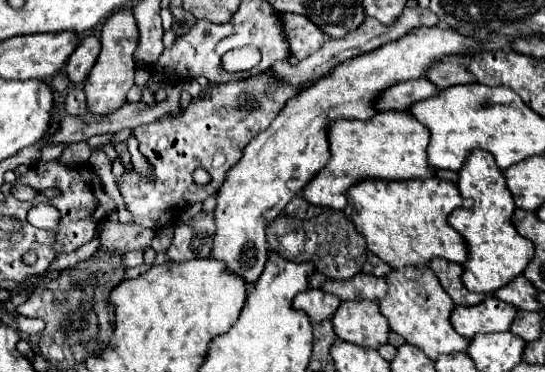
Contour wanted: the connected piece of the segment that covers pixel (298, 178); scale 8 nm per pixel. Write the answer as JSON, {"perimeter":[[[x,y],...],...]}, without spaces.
{"perimeter":[[[439,25],[433,27],[419,27],[413,29],[411,33],[399,37],[397,41],[391,41],[387,45],[381,45],[379,49],[371,53],[361,53],[357,57],[351,57],[349,61],[343,61],[333,69],[329,75],[321,77],[315,85],[305,87],[301,93],[291,97],[279,115],[273,119],[273,123],[261,131],[257,137],[251,139],[251,143],[243,149],[243,157],[239,163],[227,173],[225,183],[219,189],[217,197],[217,207],[215,207],[215,223],[217,223],[217,233],[215,233],[215,245],[213,245],[213,257],[221,259],[227,263],[229,271],[235,271],[241,275],[247,285],[253,285],[259,275],[263,273],[269,245],[267,245],[267,227],[275,217],[279,217],[285,209],[285,205],[323,169],[331,157],[329,153],[329,139],[327,139],[327,127],[331,121],[337,119],[359,119],[359,121],[369,121],[377,115],[377,99],[387,91],[389,87],[409,81],[409,79],[421,79],[427,75],[433,63],[443,61],[445,57],[457,55],[457,53],[469,53],[477,49],[483,41],[475,37],[467,37],[459,31],[453,29],[441,29]]]}

